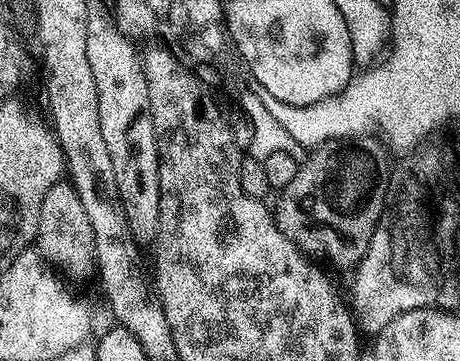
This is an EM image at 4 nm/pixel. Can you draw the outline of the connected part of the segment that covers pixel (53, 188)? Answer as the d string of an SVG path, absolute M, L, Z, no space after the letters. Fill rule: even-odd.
M69 181L52 184L44 197L44 205L40 209L38 218L37 247L39 251L37 254L47 264L55 263L56 266L63 267L78 279L84 278L89 271L93 270L94 234L87 228L84 205L80 205L80 197Z

